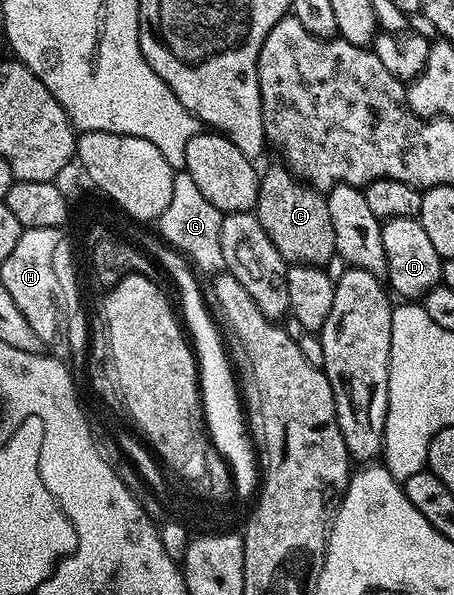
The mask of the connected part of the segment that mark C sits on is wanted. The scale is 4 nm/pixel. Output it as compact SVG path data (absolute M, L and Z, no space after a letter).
M276 163L266 172L262 171L257 181L257 221L263 226L267 238L275 242L275 250L279 250L290 265L328 265L328 260L337 256L337 247L326 197L290 172L284 163Z

